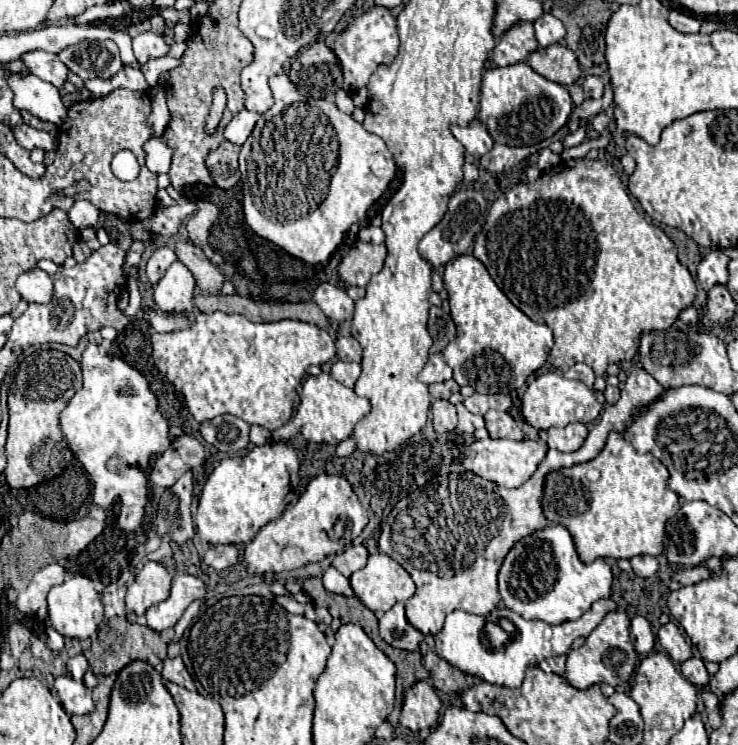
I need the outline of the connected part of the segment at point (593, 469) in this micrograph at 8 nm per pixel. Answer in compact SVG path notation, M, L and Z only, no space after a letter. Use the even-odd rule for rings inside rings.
M611 432L597 458L565 470L547 474L543 510L553 524L565 526L577 542L577 554L583 562L593 558L631 558L637 554L663 554L665 524L681 508L681 498L669 488L669 472L653 454L639 454L617 432Z

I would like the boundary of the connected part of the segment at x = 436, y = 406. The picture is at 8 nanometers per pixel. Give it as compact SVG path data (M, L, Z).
M433 400L431 420L433 420L433 428L437 434L453 432L457 426L457 410L449 400Z

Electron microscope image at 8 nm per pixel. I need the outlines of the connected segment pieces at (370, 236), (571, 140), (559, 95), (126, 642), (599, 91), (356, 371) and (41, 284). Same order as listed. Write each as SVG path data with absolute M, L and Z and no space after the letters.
M363 226L359 230L359 238L363 242L373 242L373 244L383 244L385 242L385 232L377 226Z
M579 127L575 132L568 133L563 139L562 144L564 149L569 149L571 147L581 144L586 138L586 129Z
M525 62L505 66L505 68L487 68L485 74L483 74L479 118L481 118L481 122L487 124L491 138L499 144L505 144L505 146L533 146L533 144L539 144L541 140L551 138L555 132L559 132L565 126L565 122L569 120L571 112L573 112L573 102L571 102L569 90L561 84L555 84L555 82L543 78L541 74L537 74Z
M115 616L115 618L109 618L107 624L98 631L89 654L91 654L89 656L91 672L95 676L109 676L109 674L117 674L123 666L127 666L133 660L145 660L145 662L157 666L159 662L163 662L167 658L167 644L149 626L129 624L125 618Z
M587 76L583 82L583 92L587 98L601 98L603 96L603 80L599 76Z
M337 360L333 366L331 366L331 376L335 380L339 380L341 384L345 384L347 388L353 388L357 378L361 376L361 366L357 362L343 362L343 360Z
M29 270L17 278L17 292L27 304L49 302L53 296L53 278L41 270Z

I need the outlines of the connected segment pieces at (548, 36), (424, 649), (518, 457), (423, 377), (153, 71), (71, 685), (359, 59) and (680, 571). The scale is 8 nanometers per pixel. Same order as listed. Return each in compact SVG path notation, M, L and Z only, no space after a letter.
M545 12L539 20L535 20L535 36L541 48L549 48L565 38L565 26L553 14Z
M431 634L425 636L425 640L421 642L421 654L423 654L425 668L431 672L433 686L439 688L441 692L455 694L455 692L475 684L475 676L457 670L455 666L451 666L449 662L445 662L443 658L437 656L437 652L435 652L435 638Z
M485 438L485 440L475 440L467 450L465 450L465 456L463 456L463 464L467 470L475 472L477 476L485 478L485 480L491 480L499 486L505 486L505 488L517 488L521 484L525 484L533 472L537 470L537 466L543 462L547 454L547 448L545 444L539 444L535 440L493 440L493 438Z
M429 354L429 362L419 372L419 380L425 384L435 384L435 382L451 380L451 378L453 378L453 372L443 360L443 354Z
M173 56L149 60L149 62L143 66L143 74L145 74L145 78L147 78L149 88L155 88L155 86L157 86L157 78L159 78L161 72L171 70L171 68L177 68L179 64L181 64L181 58L173 58Z
M61 676L55 680L55 690L61 700L61 706L69 716L73 714L89 714L95 704L91 700L91 692L85 688L85 684L75 682L69 676Z
M375 6L373 10L367 10L361 16L355 16L347 22L345 30L337 36L333 44L333 54L337 56L341 68L343 68L343 80L341 90L355 92L363 88L369 82L369 76L381 66L389 66L397 54L399 54L399 36L397 36L397 18L391 14L385 6Z
M698 565L690 568L678 568L672 576L672 580L683 585L692 585L709 578L712 572L704 565Z

